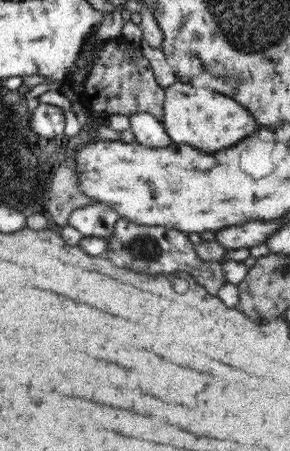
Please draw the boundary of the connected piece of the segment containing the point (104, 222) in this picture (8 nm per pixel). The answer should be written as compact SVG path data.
M99 202L75 209L67 224L77 228L83 237L107 238L113 233L113 227L119 218L115 209Z

